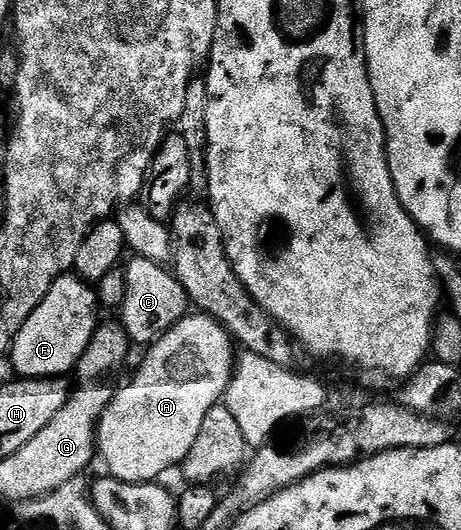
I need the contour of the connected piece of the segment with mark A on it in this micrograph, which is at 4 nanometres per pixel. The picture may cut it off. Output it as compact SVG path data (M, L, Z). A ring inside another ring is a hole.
M189 313L184 316L182 321L178 321L178 325L174 325L161 339L157 339L155 343L147 348L148 356L141 361L140 368L136 371L136 376L134 376L121 391L119 388L119 390L113 394L110 405L102 413L100 424L96 426L98 455L101 460L104 458L104 463L108 466L107 474L111 476L111 478L121 479L127 483L151 483L159 480L161 478L159 475L166 474L171 467L176 469L181 466L191 446L194 445L194 441L198 438L198 431L202 427L202 421L205 420L207 413L218 406L221 400L225 398L228 386L233 377L233 371L236 370L238 356L235 350L232 352L232 347L234 348L234 340L232 336L225 331L224 326L222 326L220 322L203 313Z

